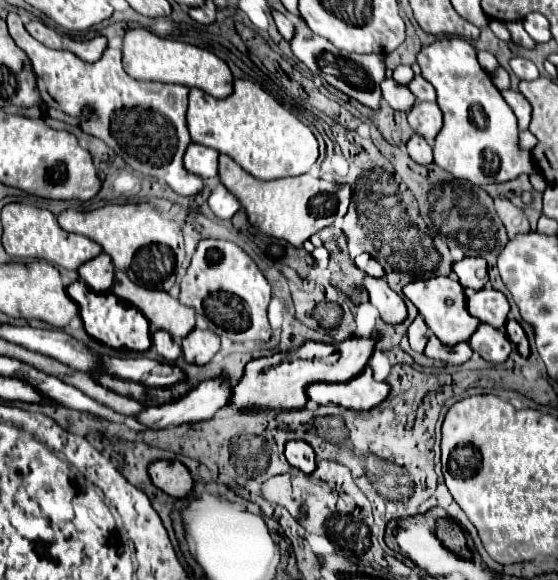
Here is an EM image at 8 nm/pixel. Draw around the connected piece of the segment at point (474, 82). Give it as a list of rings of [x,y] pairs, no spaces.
[[[445,36],[417,54],[421,76],[437,90],[437,104],[443,112],[443,128],[433,144],[433,160],[455,178],[469,180],[477,186],[501,184],[519,174],[535,174],[531,152],[519,148],[517,118],[501,92],[493,86],[491,76],[477,62],[477,50],[461,36]]]

